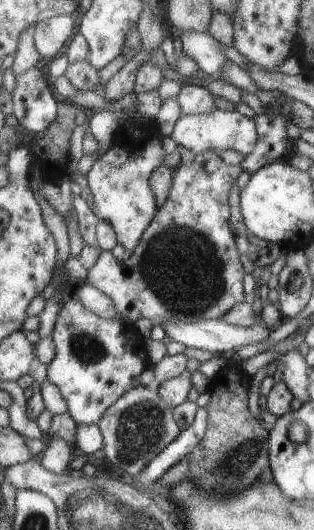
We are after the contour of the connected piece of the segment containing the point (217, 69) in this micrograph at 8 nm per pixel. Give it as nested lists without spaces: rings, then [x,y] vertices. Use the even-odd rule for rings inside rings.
[[[186,31],[179,37],[187,55],[198,63],[202,71],[215,80],[222,79],[222,66],[226,59],[236,59],[234,55],[222,52],[221,42],[210,32]]]

